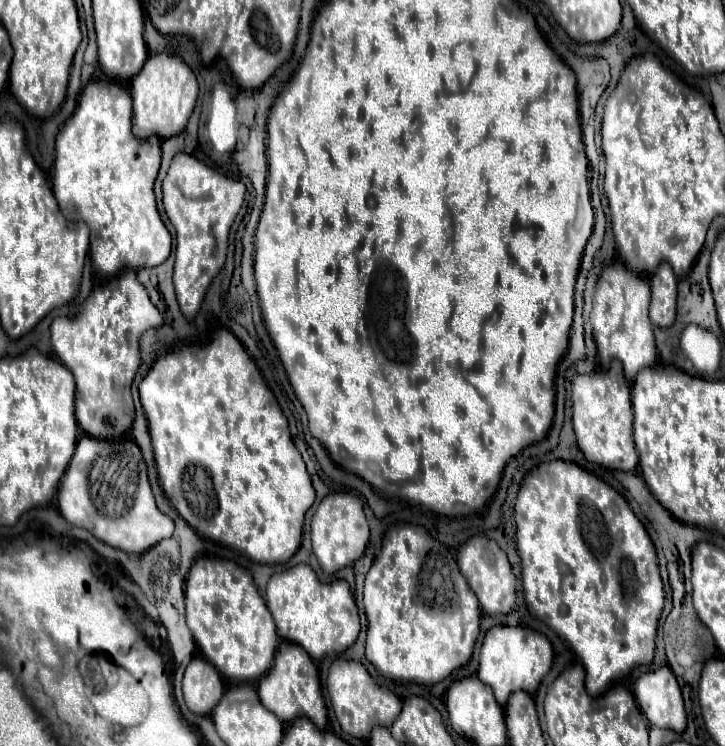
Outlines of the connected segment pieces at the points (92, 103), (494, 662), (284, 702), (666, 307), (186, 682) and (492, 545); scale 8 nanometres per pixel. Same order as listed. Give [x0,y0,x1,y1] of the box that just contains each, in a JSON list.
[[53,82,171,276],[477,626,553,706],[257,642,327,730],[651,262,677,328],[183,658,225,716],[457,536,515,614]]

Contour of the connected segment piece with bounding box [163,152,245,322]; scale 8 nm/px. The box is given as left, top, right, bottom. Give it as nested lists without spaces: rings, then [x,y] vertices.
[[[181,152],[173,158],[163,180],[163,204],[177,232],[173,284],[183,316],[193,322],[201,308],[205,292],[225,264],[229,246],[229,228],[243,204],[245,184],[217,174],[207,164]]]

